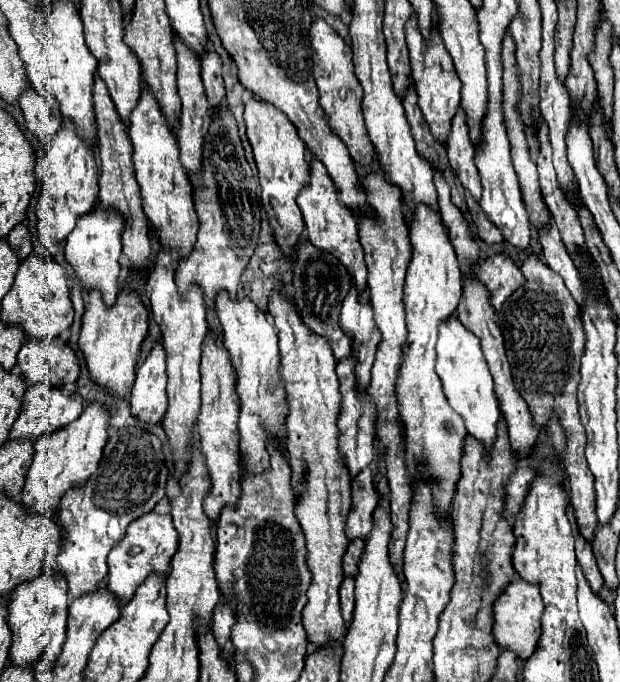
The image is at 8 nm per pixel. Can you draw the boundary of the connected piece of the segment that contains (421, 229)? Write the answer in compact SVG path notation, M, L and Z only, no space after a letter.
M420 203L410 211L410 243L412 243L412 261L408 265L406 287L404 287L404 305L406 305L406 323L408 323L408 343L404 345L404 367L398 383L400 415L406 431L406 459L412 479L418 477L416 463L426 461L430 475L436 479L434 495L438 509L450 509L454 499L454 487L460 479L460 455L462 439L466 427L462 417L450 407L440 377L434 371L436 365L436 337L438 323L444 317L456 311L456 305L462 295L462 275L456 263L454 247L448 239L446 225L432 207Z

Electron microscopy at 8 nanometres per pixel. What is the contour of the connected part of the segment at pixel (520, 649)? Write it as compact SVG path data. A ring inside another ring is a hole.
M516 579L500 593L500 597L494 601L494 639L500 647L512 649L518 659L528 659L532 651L536 649L538 637L540 637L540 615L544 611L542 597L538 591L538 585L528 583L526 579Z

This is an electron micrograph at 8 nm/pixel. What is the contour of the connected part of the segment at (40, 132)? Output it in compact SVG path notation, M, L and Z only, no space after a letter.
M28 87L20 95L18 103L22 107L26 127L32 133L36 133L40 137L40 141L44 143L44 147L48 149L56 131L62 127L60 105L50 97L42 97L34 87Z

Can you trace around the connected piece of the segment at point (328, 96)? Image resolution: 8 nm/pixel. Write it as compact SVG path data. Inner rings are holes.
M314 17L310 31L310 45L314 55L314 79L320 93L320 105L324 107L330 127L336 131L336 135L346 143L352 159L360 165L370 167L374 161L374 147L366 133L366 125L362 119L362 87L354 75L354 61L352 61L352 49L344 43L344 39L322 19ZM344 91L344 93L340 93Z

